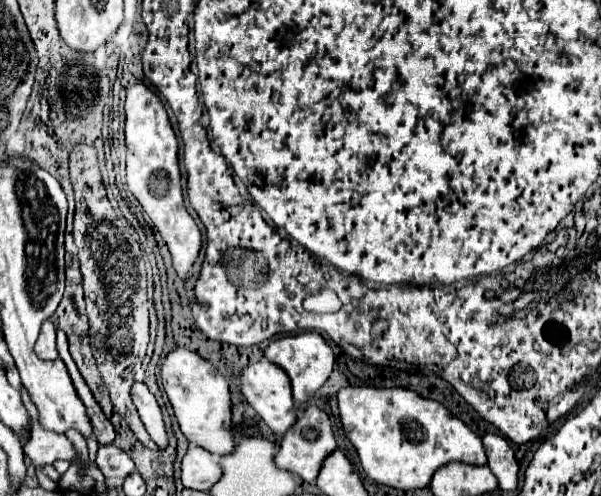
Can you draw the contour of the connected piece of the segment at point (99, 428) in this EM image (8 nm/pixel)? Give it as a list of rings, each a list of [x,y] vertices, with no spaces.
[[[58,340],[58,350],[60,350],[60,358],[64,360],[64,364],[66,364],[68,372],[70,372],[70,378],[72,378],[72,382],[74,382],[74,388],[76,388],[80,400],[82,400],[84,406],[86,406],[86,414],[88,414],[88,418],[90,418],[90,422],[92,422],[94,436],[96,436],[98,444],[112,444],[112,442],[114,442],[114,428],[112,428],[110,420],[104,418],[104,412],[102,412],[100,406],[96,404],[96,400],[94,400],[90,388],[86,386],[86,382],[84,382],[84,378],[80,376],[76,364],[72,362],[72,358],[70,358],[70,354],[68,354],[68,348],[66,348],[66,340]]]

